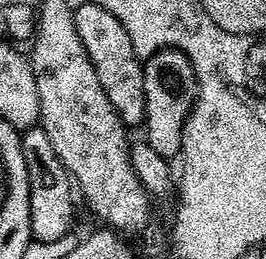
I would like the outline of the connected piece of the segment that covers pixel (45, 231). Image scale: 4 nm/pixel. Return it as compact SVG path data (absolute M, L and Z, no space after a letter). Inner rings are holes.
M41 126L22 129L19 141L23 151L21 163L29 172L29 226L32 237L41 242L57 242L57 238L65 238L72 231L76 200L73 181L67 175L61 158L57 158L57 150L53 150L49 134L45 134Z

